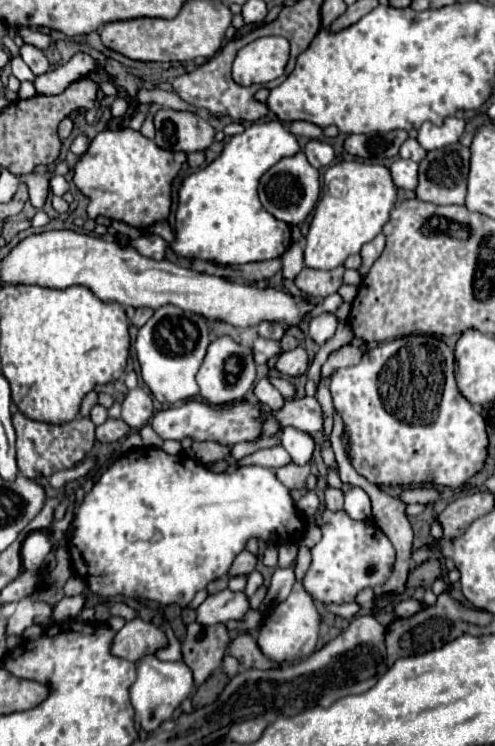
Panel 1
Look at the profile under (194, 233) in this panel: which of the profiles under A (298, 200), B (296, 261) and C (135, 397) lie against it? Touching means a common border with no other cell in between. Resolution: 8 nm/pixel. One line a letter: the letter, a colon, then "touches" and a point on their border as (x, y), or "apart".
A: touches (260, 198)
B: touches (285, 251)
C: apart

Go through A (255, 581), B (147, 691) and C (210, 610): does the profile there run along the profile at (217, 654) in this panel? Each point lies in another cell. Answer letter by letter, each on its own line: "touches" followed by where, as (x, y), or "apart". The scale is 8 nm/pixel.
A: apart
B: touches (190, 669)
C: touches (208, 625)

